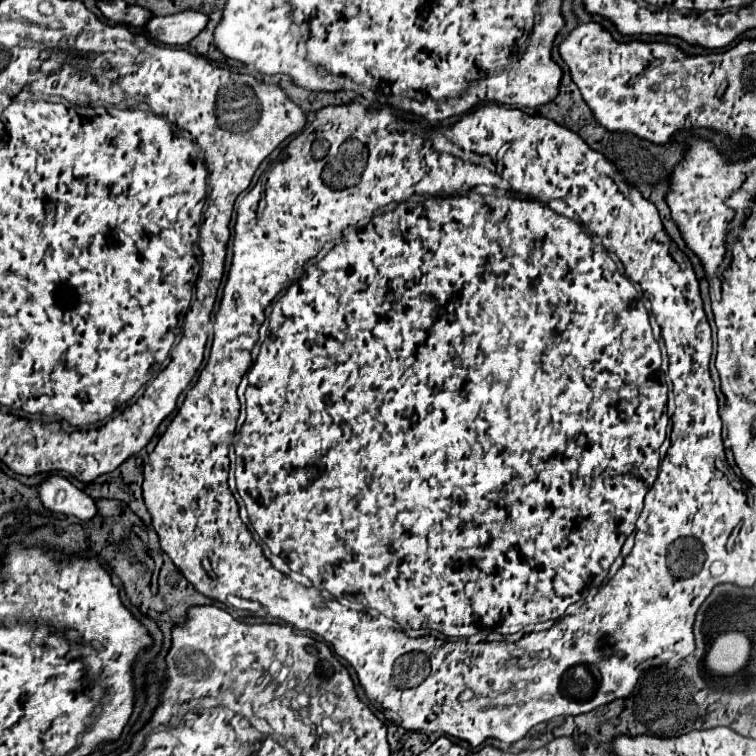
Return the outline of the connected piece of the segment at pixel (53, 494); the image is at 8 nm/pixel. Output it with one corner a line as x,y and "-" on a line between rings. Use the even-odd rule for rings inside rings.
51,476
45,480
37,488
37,494
43,500
43,506
51,512
77,516
79,520
91,520
97,516
95,500
61,476

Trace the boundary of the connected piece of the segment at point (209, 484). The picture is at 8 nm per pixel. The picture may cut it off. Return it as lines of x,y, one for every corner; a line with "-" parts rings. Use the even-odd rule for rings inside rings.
353,102
353,104
341,104
341,106
325,106
325,108
321,108
321,110
319,110
319,112
317,112
317,116
315,116
315,120
313,120
313,122
311,122
311,124
309,124
309,126
307,126
307,128
303,128
303,130
301,130
301,132
299,132
299,134
297,134
297,136
295,136
295,138
293,138
293,140
291,140
291,142
289,142
289,146
287,146
287,148
285,148
285,150
283,150
283,154
281,154
281,158
279,158
279,160
277,160
277,162
275,162
275,164
273,164
273,166
271,166
271,170
267,170
267,172
265,172
265,174
263,174
263,176
261,176
261,178
259,178
259,182
257,182
257,186
255,186
255,188
253,188
253,190
251,190
251,192
249,192
249,194
247,194
247,196
245,196
245,198
243,198
243,200
241,200
241,204
239,204
239,210
237,210
237,224
235,224
235,238
233,238
233,256
235,256
235,264
231,264
231,272
229,272
229,278
227,278
227,283
226,283
226,284
225,284
225,288
224,288
224,290
223,290
223,297
222,297
222,298
221,298
221,304
219,304
219,310
217,310
217,314
215,314
215,324
213,324
213,332
215,332
215,334
213,334
213,346
211,346
211,356
209,356
209,362
207,362
207,366
205,366
205,368
203,368
203,370
201,370
201,374
199,374
199,380
197,380
197,384
195,384
195,386
193,386
193,388
189,388
189,392
187,392
187,396
185,396
185,402
183,402
183,406
181,406
181,410
179,410
179,412
177,412
177,416
175,416
175,418
173,418
173,422
171,422
171,424
169,424
169,428
167,428
167,432
165,432
165,434
163,434
163,436
161,436
161,440
159,440
159,444
157,444
157,446
155,446
155,450
153,450
153,452
151,452
151,454
149,454
149,460
147,460
147,464
145,464
145,468
143,468
143,500
145,500
145,506
147,506
147,510
149,510
149,514
151,514
151,526
153,526
153,530
155,530
155,532
157,532
157,536
159,536
159,544
161,544
161,548
163,548
163,550
165,550
165,552
167,552
167,556
169,556
169,558
171,558
171,560
173,560
173,564
175,564
175,566
177,566
177,568
179,568
179,570
181,570
181,574
183,574
183,576
185,576
185,578
187,578
187,582
189,582
189,584
193,584
193,588
195,588
195,590
197,590
197,592
201,592
201,594
205,594
205,596
207,596
207,598
211,598
211,600
213,600
213,580
211,580
211,578
209,578
209,576
207,576
207,574
205,574
205,570
203,570
203,568
201,568
201,560
203,560
203,558
209,558
209,562
211,562
211,566
213,566
213,572
215,572
215,576
217,576
217,580
215,580
215,586
217,586
217,590
219,590
219,592
221,592
221,600
223,600
223,598
225,598
225,596
227,596
227,594
233,594
233,596
239,596
239,598
245,598
245,600
255,600
255,602
259,602
259,604
261,604
261,612
259,612
259,616
271,616
271,618
279,618
279,620
283,620
283,622
285,622
285,624
289,624
289,626
293,626
293,628
297,628
297,630
303,630
303,632
315,632
315,634
317,634
317,636
321,636
321,638
323,638
323,640
325,640
325,642
327,642
327,644
331,644
331,648
333,648
333,650
335,650
335,653
336,653
336,655
337,655
337,656
341,656
341,658
345,658
345,660
347,660
347,662
349,662
349,664
351,664
351,666
353,666
353,668
355,668
355,672
357,672
357,676
359,676
359,682
361,682
361,686
363,686
363,688
365,688
365,692
367,692
367,698
369,698
369,700
371,700
371,704
373,704
373,706
375,706
375,708
377,708
377,710
381,710
381,712
383,712
383,714
385,714
385,718
387,718
387,720
389,720
389,722
393,722
393,724
397,724
397,726
401,726
401,728
404,728
404,729
405,729
405,730
407,730
407,731
415,731
415,730
420,730
420,731
421,731
421,732
425,732
425,733
432,733
432,732
443,732
443,734
449,734
449,736
455,736
455,738
461,738
461,740
465,740
465,742
469,742
469,744
471,744
471,746
473,746
473,748
477,748
477,746
481,746
481,744
483,744
483,742
485,742
485,740
489,740
489,738
497,738
497,740
501,740
501,742
505,742
505,744
513,744
513,742
517,742
517,740
521,740
521,738
525,738
525,736
527,736
527,732
529,732
529,730
531,730
531,728
533,728
533,726
535,726
535,724
539,724
539,722
547,722
547,720
551,720
551,718
557,718
557,716
577,716
577,714
585,714
585,712
591,712
591,710
593,710
593,708
597,708
597,706
603,706
603,704
609,704
609,702
613,702
613,700
617,700
617,698
627,698
627,696
629,696
629,694
631,694
631,690
633,690
633,688
635,688
635,684
637,684
637,680
639,680
639,672
637,672
637,666
639,666
639,664
641,664
641,662
645,662
645,660
649,660
649,658
655,658
655,656
659,656
659,654
661,654
661,652
665,652
665,650
675,650
675,652
677,652
677,654
679,654
679,656
683,656
683,658
685,658
685,656
687,656
687,654
693,654
693,650
695,650
695,638
693,638
693,624
695,624
695,616
697,616
697,610
699,610
699,608
701,608
701,604
703,604
703,600
705,600
705,598
707,598
707,596
709,596
709,594
711,594
711,590
713,590
713,588
715,588
715,586
717,586
717,584
725,584
725,582
731,582
731,584
737,584
737,586
741,586
741,584
739,584
739,576
741,576
741,574
723,574
723,572
715,572
715,574
713,574
713,572
711,572
711,564
715,564
715,562
719,562
719,560
723,560
723,558
725,558
725,554
727,554
727,550
725,550
725,544
727,544
727,540
729,540
729,536
731,536
731,530
733,530
733,528
735,528
735,526
737,526
737,524
739,524
739,522
741,522
741,520
743,520
743,512
745,512
745,508
747,508
747,502
745,502
745,494
743,494
743,492
739,492
739,490
735,490
735,488
733,488
733,486
731,486
731,484
729,484
729,480
727,480
727,476
725,476
725,474
723,474
723,472
721,472
721,470
719,470
719,468
717,468
717,460
725,460
725,452
723,452
723,438
721,438
721,418
719,418
719,412
717,412
717,408
719,408
719,404
717,404
717,394
715,394
715,390
713,390
713,380
711,380
711,374
709,374
709,360
711,360
711,354
713,354
713,342
712,342
712,338
711,338
711,326
710,326
710,325
709,325
709,322
707,322
707,318
705,318
705,312
703,312
703,300
701,300
701,296
699,296
699,282
697,282
697,276
695,276
695,272
693,272
693,270
683,270
683,280
675,280
675,284
659,284
659,288
643,288
643,292
645,292
645,296
647,296
647,298
649,298
649,300
651,300
651,310
653,310
653,314
655,314
655,318
657,318
657,324
659,324
659,326
661,326
661,336
663,336
663,340
665,340
665,346
667,346
667,354
669,354
669,376
671,376
671,380
670,380
670,379
669,379
669,377
668,377
668,376
666,376
666,377
665,377
665,378
664,378
664,380
665,380
665,382
663,382
663,378
661,378
661,350
659,350
659,344
657,344
657,342
655,342
655,338
653,338
653,332
651,332
651,326
649,326
649,314
647,314
647,310
645,310
645,306
643,306
643,302
641,302
641,298
639,298
639,296
637,296
637,294
639,294
639,292
637,292
637,290
635,290
635,286
633,286
633,284
631,284
631,280
627,280
627,278
625,278
625,276
621,276
621,272
619,272
619,270
617,270
617,264
615,264
615,262
613,262
613,260
611,260
611,258
609,258
609,254
607,254
607,250
608,250
608,251
609,251
609,252
615,252
615,254
617,254
617,256
667,256
667,260
671,260
671,256
669,256
669,246
665,246
665,244
659,244
659,242
657,242
657,240
655,240
655,234
657,234
657,232
659,232
659,230
663,230
663,224
661,224
661,220
659,220
659,212
657,212
657,208
655,208
655,204
651,204
651,202
649,202
649,200
645,200
645,198
643,198
643,196
641,196
641,194
639,194
639,192
637,192
637,190
631,190
631,200
627,200
627,198
625,198
625,196
623,196
623,194
621,194
621,192
619,192
619,188
617,188
617,186
615,186
615,182
613,182
613,180
611,180
611,178
609,178
609,176
605,176
605,174
601,174
601,172
597,172
597,170
595,170
595,164
597,164
597,160
601,160
601,158
603,158
603,156
601,156
601,154
599,154
599,152
595,152
595,150
591,150
591,148
589,148
589,146
587,146
587,144
585,144
585,142
583,142
583,140
581,140
581,136
579,136
579,134
575,134
575,132
571,132
571,130
567,130
567,128
563,128
563,126
559,126
559,124
555,124
555,122
553,122
553,120
549,120
549,118
543,118
543,116
529,116
529,114
525,114
525,112
521,112
521,110
515,110
515,108
512,108
512,107
511,107
511,108
505,108
505,106
503,106
503,105
499,105
499,104
496,104
496,103
486,103
486,104
484,104
484,105
482,105
482,106
479,106
479,107
478,107
478,108
477,108
477,110
475,110
475,112
471,112
471,114
465,114
465,116
463,116
463,118
461,118
461,120
459,120
459,122
455,122
455,124
451,124
451,126
441,126
441,128
429,128
429,126
427,126
427,128
425,128
425,126
423,126
423,122
409,122
409,120
403,120
403,118
399,118
399,116
397,116
397,114
395,114
395,112
393,112
393,110
391,110
391,108
389,108
389,106
383,106
383,108
377,108
377,110
369,110
369,108
367,108
367,106
363,106
363,104
361,104
361,102
-
433,134
441,134
441,136
443,136
443,138
445,138
445,140
447,140
447,148
443,148
443,146
441,146
441,144
437,144
437,142
435,142
435,140
433,140
-
479,186
487,186
487,188
489,188
489,190
491,190
491,192
497,192
497,194
481,194
481,192
475,192
475,188
479,188
-
553,198
565,198
565,200
567,200
567,204
569,204
569,208
573,208
573,210
575,210
575,212
577,212
577,216
579,216
579,220
581,220
581,224
583,224
583,226
585,226
585,228
587,228
587,230
589,230
589,232
591,232
591,234
593,234
593,236
596,236
596,237
598,237
598,238
600,238
600,239
601,239
601,242
602,242
602,244
599,244
599,242
595,242
595,240
593,240
593,236
591,236
591,234
589,234
589,232
587,232
587,230
585,230
585,228
583,228
583,226
581,226
581,224
579,224
579,222
575,222
575,220
573,220
573,218
567,218
567,216
561,216
561,214
557,214
557,212
553,212
553,210
551,210
551,208
549,208
549,206
547,206
547,204
539,204
539,202
549,202
549,200
553,200
-
283,290
287,290
287,292
285,292
285,294
281,294
281,298
279,298
279,300
277,300
277,301
272,301
272,302
271,302
271,300
273,300
273,298
275,298
275,296
277,296
277,294
279,294
279,292
283,292
-
263,310
265,310
265,312
264,312
264,314
265,314
265,316
266,316
266,318
268,318
268,317
269,317
269,316
270,316
270,314
271,314
271,318
269,318
269,332
267,332
267,340
265,340
265,342
263,342
263,344
260,344
260,343
256,343
256,344
255,344
255,342
257,342
257,338
259,338
259,328
261,328
261,324
263,324
263,322
265,322
265,320
263,320
263,318
265,318
265,316
263,316
-
235,396
238,396
238,399
239,399
239,401
240,401
240,403
241,403
241,404
242,404
242,405
241,405
241,407
240,407
240,414
239,414
239,417
238,417
238,420
237,420
237,424
236,424
236,432
238,432
238,431
239,431
239,434
237,434
237,438
235,438
235,444
233,444
233,446
235,446
235,450
233,450
233,447
231,447
231,450
229,450
229,446
231,446
231,442
223,442
223,440
233,440
233,430
235,430
235,418
237,418
237,398
235,398
-
635,522
636,522
636,529
639,529
639,528
640,528
640,527
643,527
643,530
637,530
637,532
635,532
635,541
634,541
634,536
632,536
632,537
633,537
633,538
632,538
632,539
631,539
631,540
627,540
627,536
629,536
629,534
631,534
631,532
633,532
633,530
635,530
-
307,566
309,566
309,574
305,574
305,576
307,576
307,578
309,578
309,580
311,580
311,582
313,582
313,586
315,586
315,588
319,588
319,590
327,590
327,592
331,592
331,594
333,594
333,596
335,596
335,598
339,598
339,599
338,599
338,600
339,600
339,601
340,601
340,602
341,602
341,603
342,603
342,604
344,604
344,605
345,605
345,606
346,606
346,607
348,607
348,608
350,608
350,609
355,609
355,610
359,610
359,611
361,611
361,610
364,610
364,609
363,609
363,606
375,606
375,610
377,610
377,612
379,612
379,614
385,614
385,616
387,616
387,618
391,618
391,620
395,620
395,622
397,622
397,624
401,624
401,626
403,626
403,628
413,628
413,630
421,630
421,628
427,628
427,630
432,630
432,631
431,631
431,635
433,635
433,636
419,636
419,638
417,638
417,640
411,640
411,638
407,638
407,636
405,636
405,634
403,634
403,632
399,632
399,630
393,630
393,628
381,628
381,626
379,626
379,622
377,622
377,620
375,620
375,618
371,618
371,616
369,616
369,614
361,614
361,612
355,612
355,610
347,610
347,608
345,608
345,607
344,607
344,606
342,606
342,605
341,605
341,604
340,604
340,603
339,603
339,602
338,602
338,601
337,601
337,600
335,600
335,599
332,599
332,600
329,600
329,601
325,601
325,600
323,600
323,598
321,598
321,592
319,592
319,590
315,590
315,588
305,588
305,586
303,586
303,584
297,584
297,582
293,582
293,580
291,580
291,578
289,578
289,576
287,576
287,574
289,574
289,573
290,573
290,572
291,572
291,570
293,570
293,572
301,572
301,570
303,570
303,568
307,568
-
585,596
590,596
590,597
592,597
592,596
595,596
595,598
593,598
593,600
591,600
591,602
587,602
587,604
585,604
585,606
583,606
583,608
579,608
579,610
577,610
577,612
575,612
575,614
569,614
569,616
563,616
563,614
565,614
565,610
567,610
567,606
571,606
571,604
573,604
573,602
579,602
579,600
583,600
583,598
585,598
-
577,666
585,666
585,674
567,674
567,672
577,672
577,670
575,670
575,668
577,668

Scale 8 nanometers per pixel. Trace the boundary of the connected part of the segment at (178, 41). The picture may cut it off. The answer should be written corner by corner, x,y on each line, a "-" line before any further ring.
185,10
171,16
155,16
147,22
147,32
153,40
169,46
185,46
207,26
209,16
197,10

